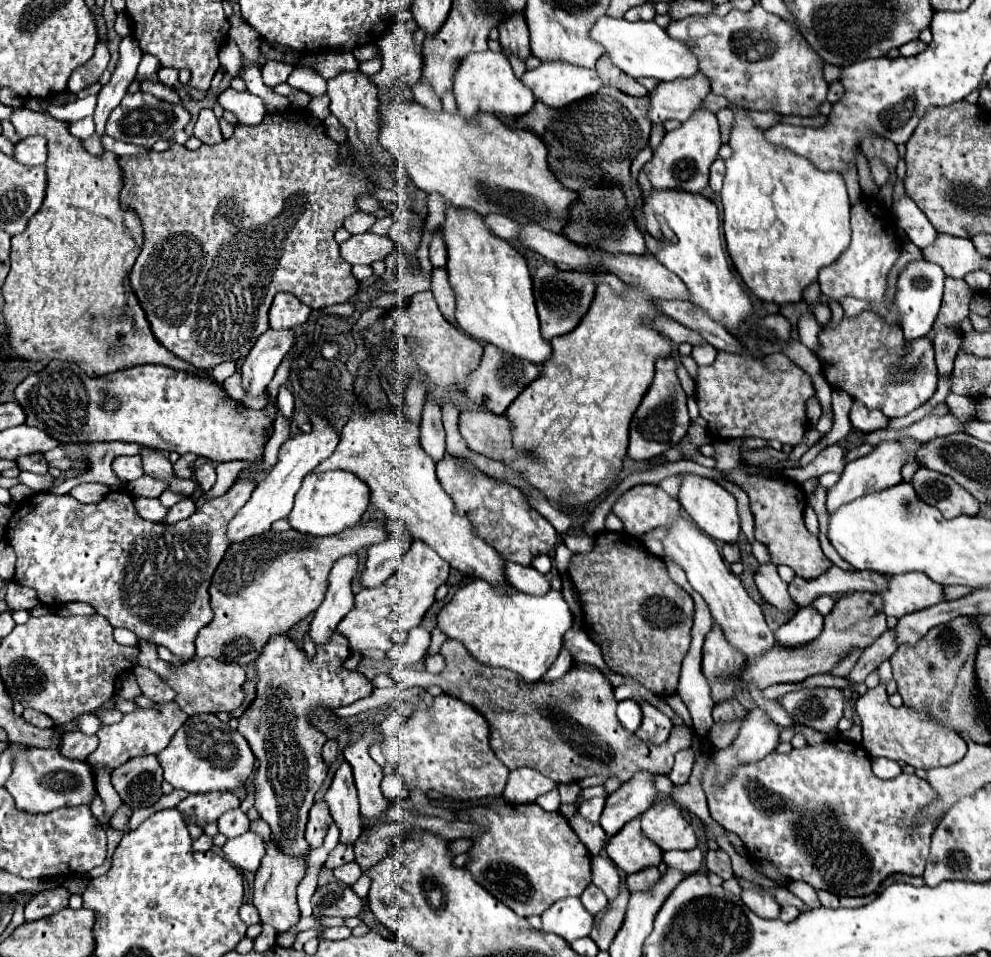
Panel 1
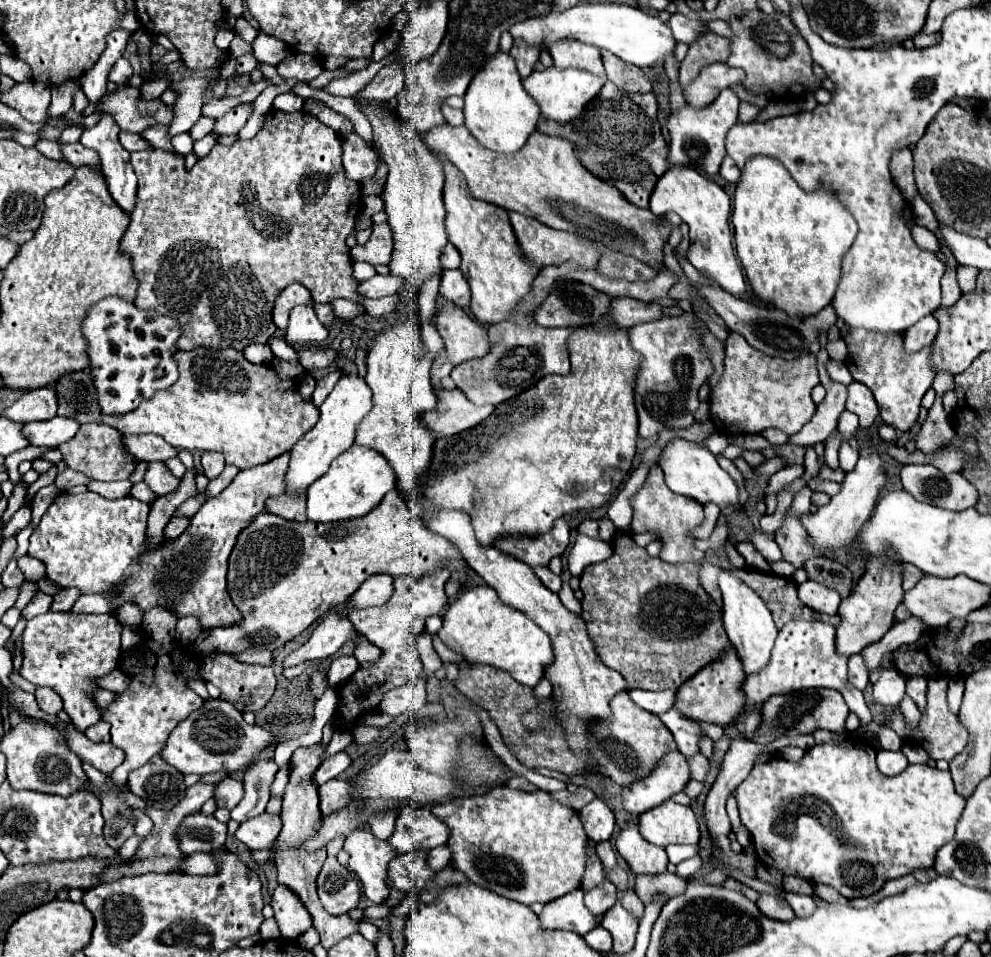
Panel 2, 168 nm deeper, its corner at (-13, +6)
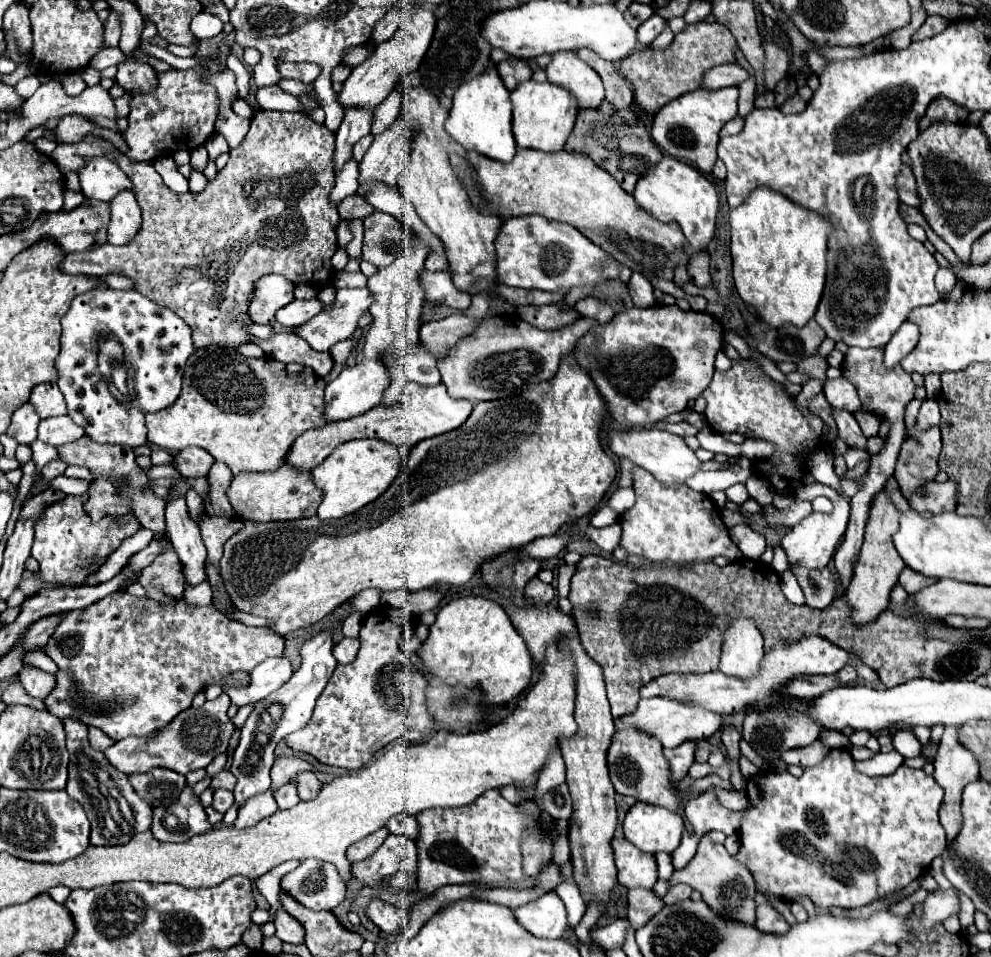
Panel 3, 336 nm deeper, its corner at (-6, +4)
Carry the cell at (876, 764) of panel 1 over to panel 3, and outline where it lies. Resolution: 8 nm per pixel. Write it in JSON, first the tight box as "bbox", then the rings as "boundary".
{"bbox":[855,749,903,777],"boundary":[[[893,749],[889,753],[877,753],[873,759],[865,761],[855,761],[859,773],[871,775],[871,777],[881,777],[881,775],[891,775],[899,765],[902,765],[903,757]]]}

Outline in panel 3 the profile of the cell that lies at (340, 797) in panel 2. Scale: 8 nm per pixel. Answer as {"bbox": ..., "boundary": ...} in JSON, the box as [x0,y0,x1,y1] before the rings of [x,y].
{"bbox":[291,771,321,801],"boundary":[[[311,771],[297,773],[291,781],[297,785],[297,795],[299,795],[303,801],[315,799],[315,797],[319,795],[319,791],[321,791],[321,783],[317,781],[315,773],[311,773]]]}

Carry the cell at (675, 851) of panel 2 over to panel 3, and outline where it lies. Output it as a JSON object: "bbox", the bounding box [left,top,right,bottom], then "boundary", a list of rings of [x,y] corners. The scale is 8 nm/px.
{"bbox":[655,852,673,880],"boundary":[[[659,852],[655,855],[658,865],[658,880],[665,880],[671,877],[673,873],[673,865],[671,865],[671,855]]]}

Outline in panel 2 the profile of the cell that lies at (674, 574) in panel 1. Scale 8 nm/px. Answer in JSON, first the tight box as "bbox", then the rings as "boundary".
{"bbox":[632,467,722,605],"boundary":[[[652,467],[650,469],[650,475],[646,479],[646,483],[642,485],[642,489],[632,497],[632,509],[634,509],[634,517],[632,517],[632,531],[634,533],[646,533],[646,531],[658,531],[662,537],[662,551],[660,551],[660,557],[668,563],[698,563],[700,565],[700,583],[702,587],[706,589],[706,593],[718,603],[722,605],[722,599],[720,599],[720,589],[718,589],[718,583],[716,583],[716,573],[718,573],[718,567],[712,567],[708,561],[704,561],[704,553],[702,551],[696,551],[694,545],[692,545],[692,537],[690,537],[690,529],[698,527],[702,521],[704,521],[704,509],[698,501],[690,499],[690,497],[684,497],[684,495],[678,495],[674,491],[668,489],[668,485],[664,483],[664,475],[662,475],[662,469],[660,467]]]}

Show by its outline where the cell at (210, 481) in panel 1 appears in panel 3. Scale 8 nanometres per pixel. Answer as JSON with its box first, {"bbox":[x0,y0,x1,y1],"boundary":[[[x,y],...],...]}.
{"bbox":[173,447,215,479],"boundary":[[[187,447],[187,449],[179,451],[177,455],[173,455],[173,467],[189,479],[207,477],[213,463],[215,463],[215,459],[211,459],[211,455],[207,451],[203,451],[201,447]]]}

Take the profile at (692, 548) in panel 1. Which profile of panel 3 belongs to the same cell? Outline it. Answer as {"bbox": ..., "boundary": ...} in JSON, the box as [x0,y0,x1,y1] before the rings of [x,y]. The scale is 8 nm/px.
{"bbox":[719,619,763,679],"boundary":[[[735,619],[725,631],[719,671],[737,679],[751,679],[759,673],[763,659],[763,637],[751,619]]]}

